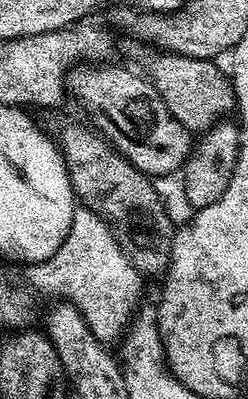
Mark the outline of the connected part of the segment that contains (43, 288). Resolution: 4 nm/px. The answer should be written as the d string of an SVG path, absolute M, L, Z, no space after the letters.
M75 209L72 228L66 237L66 243L47 262L31 265L27 270L30 271L27 272L26 278L30 281L32 289L39 290L42 294L51 294L54 300L70 302L82 313L88 328L103 344L110 344L113 338L121 339L130 325L130 319L139 309L138 297L142 294L143 275L139 274L138 269L130 263L130 259L118 245L118 239L114 237L110 223L98 217L92 210Z

